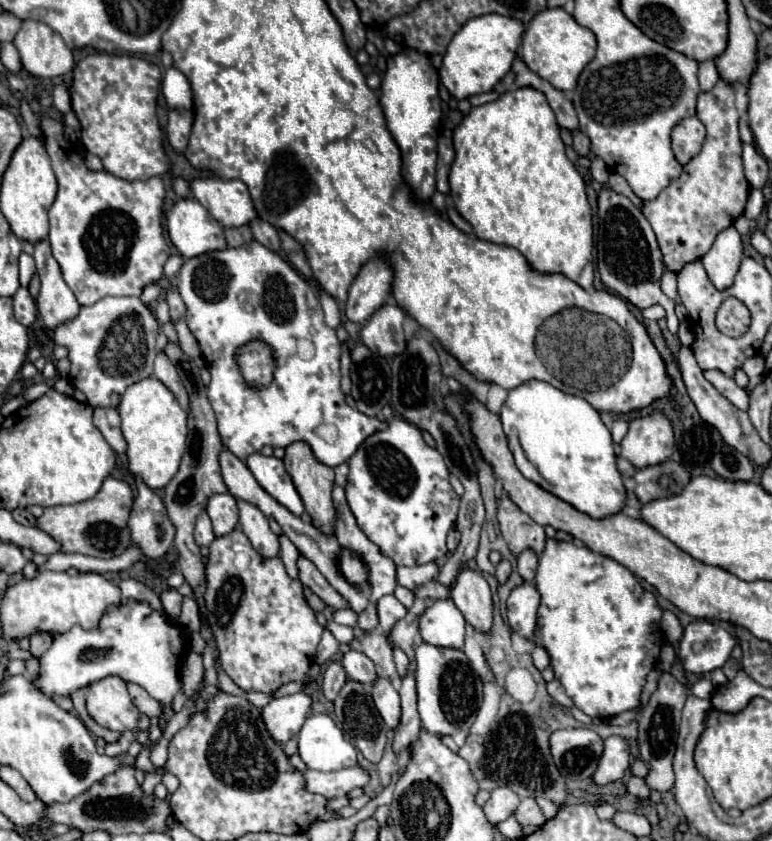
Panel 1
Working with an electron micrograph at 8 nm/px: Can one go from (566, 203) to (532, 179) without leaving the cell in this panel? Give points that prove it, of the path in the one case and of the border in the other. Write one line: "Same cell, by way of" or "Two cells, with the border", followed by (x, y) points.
Same cell, by way of (567, 201), (550, 192), (542, 185), (537, 176)

